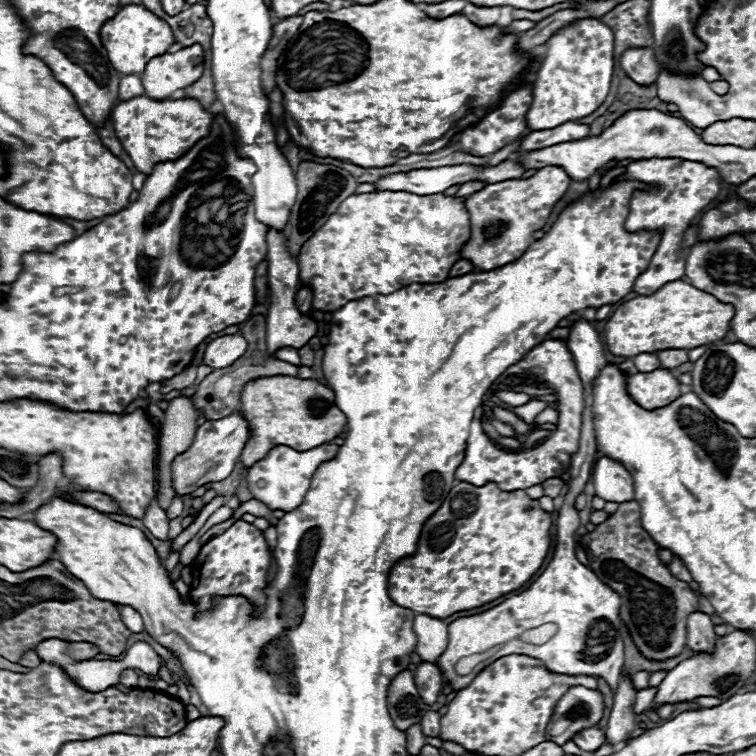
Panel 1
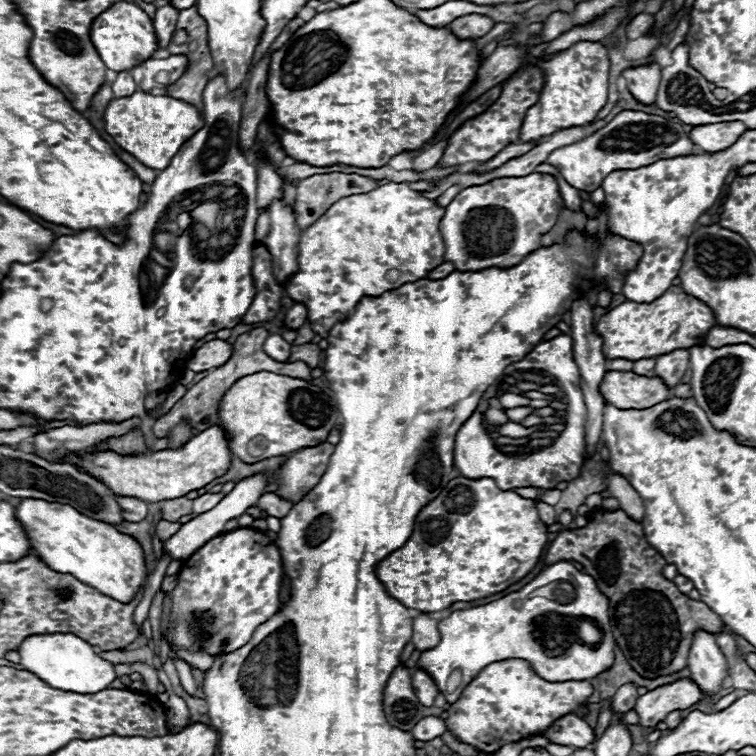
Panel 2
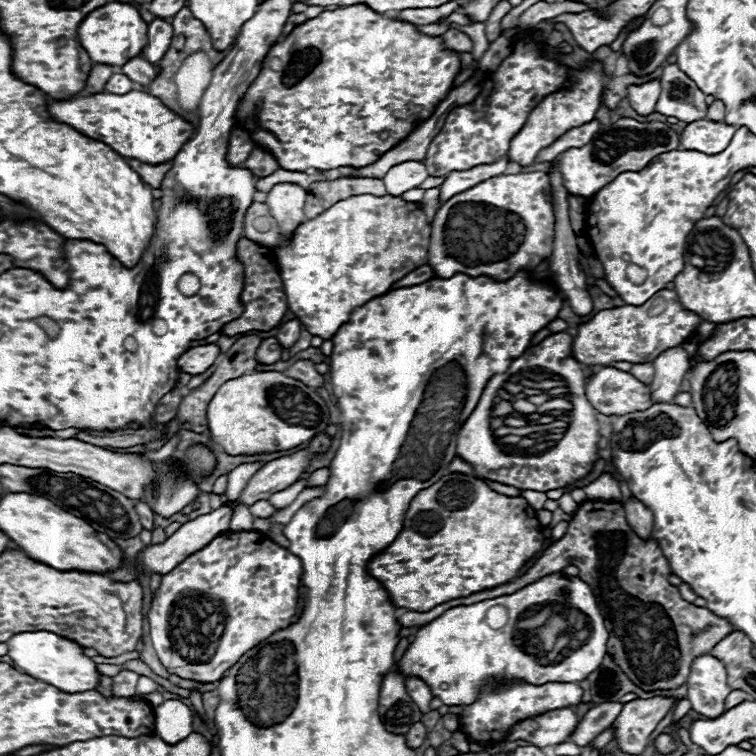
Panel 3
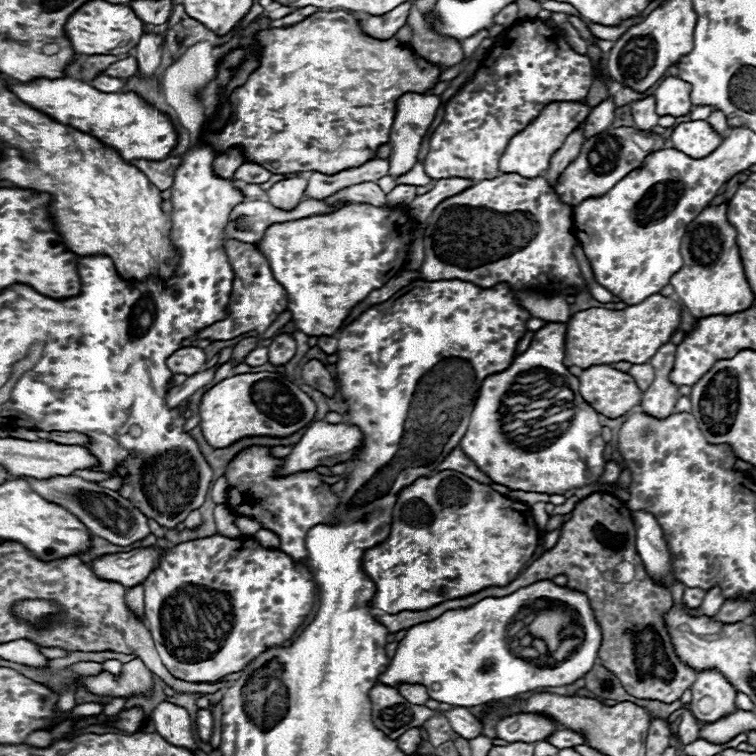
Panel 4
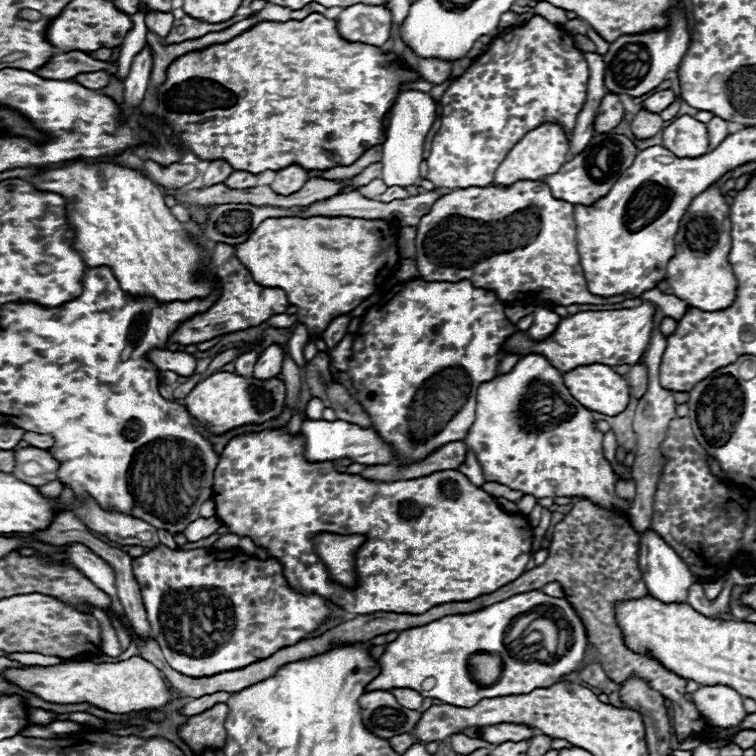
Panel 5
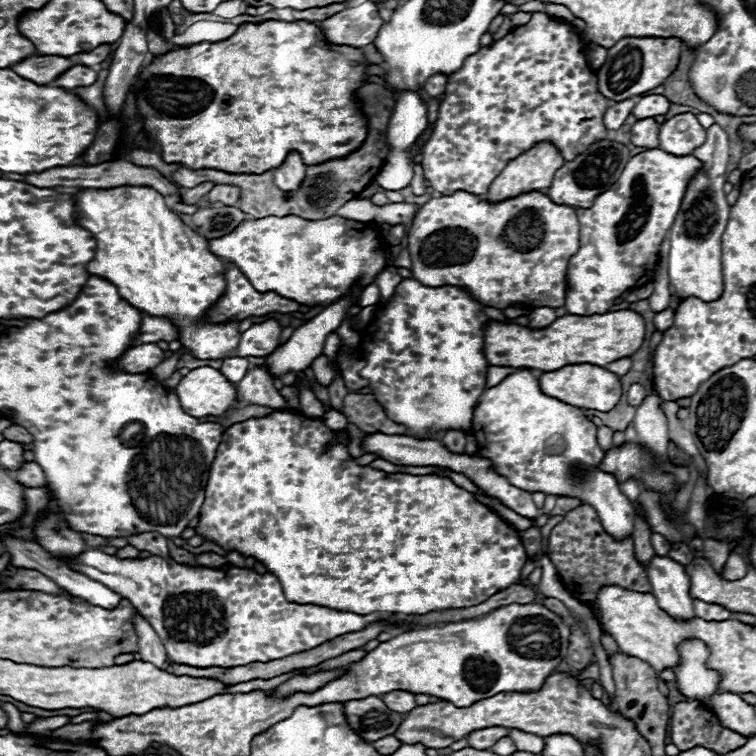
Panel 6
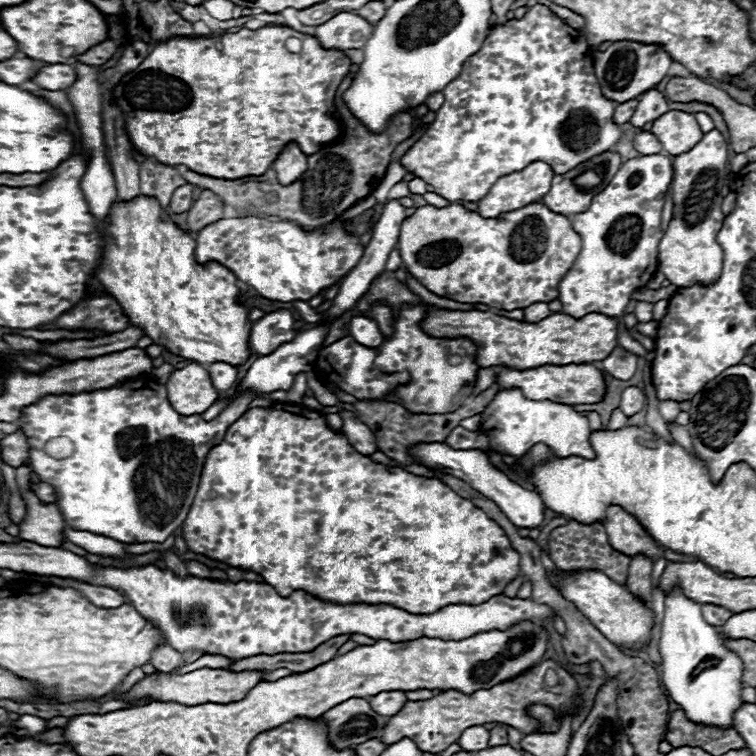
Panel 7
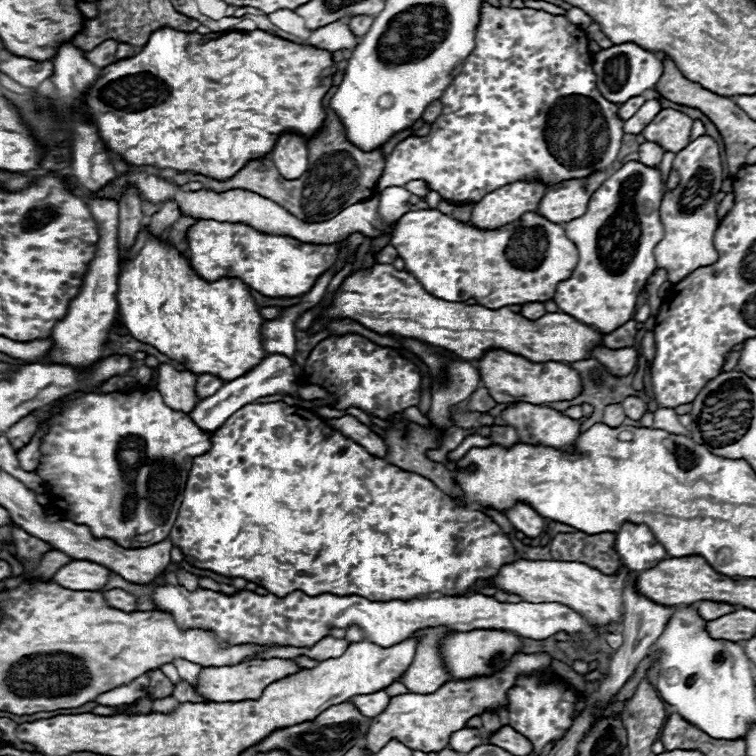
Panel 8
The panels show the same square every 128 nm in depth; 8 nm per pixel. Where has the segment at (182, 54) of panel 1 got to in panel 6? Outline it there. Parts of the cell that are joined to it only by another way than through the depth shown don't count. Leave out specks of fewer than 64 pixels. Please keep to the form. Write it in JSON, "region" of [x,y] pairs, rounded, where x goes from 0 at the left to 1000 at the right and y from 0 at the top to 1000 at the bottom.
{"region":[[[40,74],[24,85],[16,85],[13,93],[34,106],[42,106],[45,111],[63,111],[93,87],[98,85],[82,74]]]}

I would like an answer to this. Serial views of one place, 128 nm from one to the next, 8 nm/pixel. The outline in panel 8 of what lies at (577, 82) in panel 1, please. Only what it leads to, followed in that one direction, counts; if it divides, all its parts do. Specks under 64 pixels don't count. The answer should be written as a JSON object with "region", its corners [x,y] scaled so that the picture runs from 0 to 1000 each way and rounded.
{"region":[[[683,241],[659,249],[624,272],[622,296],[635,304],[659,304],[696,280],[709,280],[720,257],[722,246],[712,241]]]}

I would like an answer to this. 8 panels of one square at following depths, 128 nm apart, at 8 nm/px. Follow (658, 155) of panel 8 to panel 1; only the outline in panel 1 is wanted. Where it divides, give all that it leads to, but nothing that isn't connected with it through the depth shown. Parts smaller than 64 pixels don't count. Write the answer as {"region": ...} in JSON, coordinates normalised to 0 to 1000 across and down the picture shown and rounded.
{"region":[[[862,63],[828,66],[820,77],[820,87],[828,95],[828,101],[847,114],[862,114],[873,93]]]}

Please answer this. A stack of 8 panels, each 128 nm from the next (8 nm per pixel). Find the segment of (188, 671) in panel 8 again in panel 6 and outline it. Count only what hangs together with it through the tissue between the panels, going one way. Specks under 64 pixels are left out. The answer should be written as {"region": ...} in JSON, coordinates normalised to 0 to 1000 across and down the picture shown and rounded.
{"region":[[[180,812],[177,825],[180,825],[180,836],[183,836],[183,857],[185,857],[188,873],[206,878],[209,884],[217,884],[217,878],[222,876],[222,865],[220,865],[214,847],[206,841],[201,828],[185,812]]]}

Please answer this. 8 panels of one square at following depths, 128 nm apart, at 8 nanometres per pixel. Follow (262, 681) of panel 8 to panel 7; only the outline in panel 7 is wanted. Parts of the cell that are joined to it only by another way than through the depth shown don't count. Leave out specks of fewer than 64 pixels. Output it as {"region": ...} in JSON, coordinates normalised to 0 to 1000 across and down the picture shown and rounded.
{"region":[[[265,884],[249,892],[212,892],[212,894],[193,894],[185,905],[180,905],[161,926],[177,926],[188,921],[204,921],[214,929],[238,929],[238,931],[270,931],[270,929],[288,929],[302,931],[325,923],[325,918],[349,899],[354,889],[352,886],[323,886],[323,889],[307,889],[307,886],[291,886],[291,884]]]}

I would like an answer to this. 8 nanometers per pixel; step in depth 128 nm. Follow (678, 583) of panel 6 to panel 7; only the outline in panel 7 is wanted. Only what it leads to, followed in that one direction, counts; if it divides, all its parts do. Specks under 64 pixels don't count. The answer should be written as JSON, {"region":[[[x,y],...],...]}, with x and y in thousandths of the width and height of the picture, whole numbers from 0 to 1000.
{"region":[[[899,780],[881,791],[876,841],[870,849],[876,868],[876,905],[884,921],[905,939],[910,952],[947,963],[968,963],[971,944],[984,931],[981,926],[981,873],[958,854],[958,844],[947,828],[929,817],[926,799],[910,794]]]}

